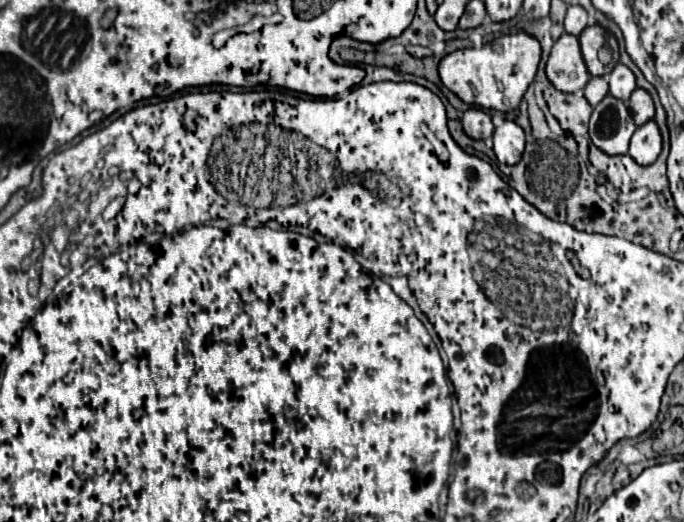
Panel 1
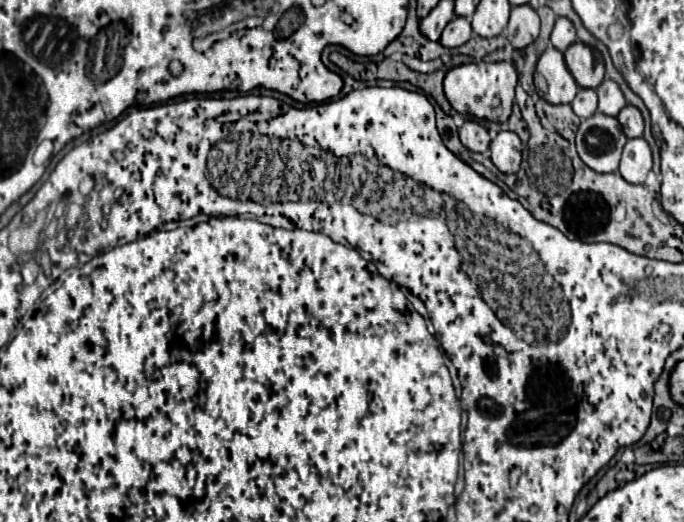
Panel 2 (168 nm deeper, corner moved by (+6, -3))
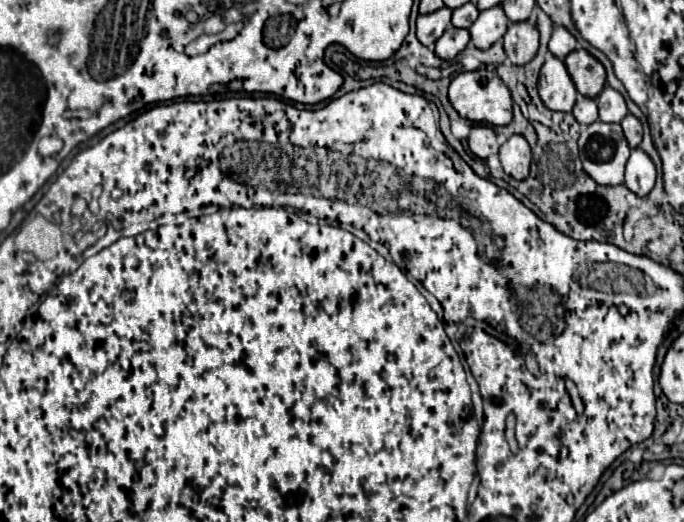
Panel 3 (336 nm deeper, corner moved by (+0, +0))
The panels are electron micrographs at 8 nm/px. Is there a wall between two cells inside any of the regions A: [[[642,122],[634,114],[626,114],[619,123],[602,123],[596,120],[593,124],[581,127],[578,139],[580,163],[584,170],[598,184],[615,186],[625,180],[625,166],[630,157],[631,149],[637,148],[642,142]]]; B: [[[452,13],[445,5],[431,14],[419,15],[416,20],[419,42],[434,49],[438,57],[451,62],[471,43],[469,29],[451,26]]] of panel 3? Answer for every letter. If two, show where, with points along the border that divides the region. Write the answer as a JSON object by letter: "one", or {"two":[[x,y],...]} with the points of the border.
{"A":{"two":[[619,122],[622,134],[631,148]]},"B":{"two":[[450,26],[435,42],[434,48]]}}

